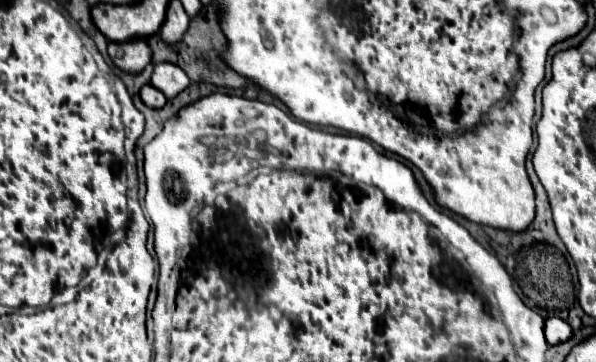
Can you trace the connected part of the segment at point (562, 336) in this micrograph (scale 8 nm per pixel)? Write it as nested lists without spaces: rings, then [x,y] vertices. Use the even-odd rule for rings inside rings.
[[[548,318],[544,332],[546,332],[548,344],[552,344],[552,346],[560,344],[560,342],[566,342],[572,336],[572,328],[560,318]]]

